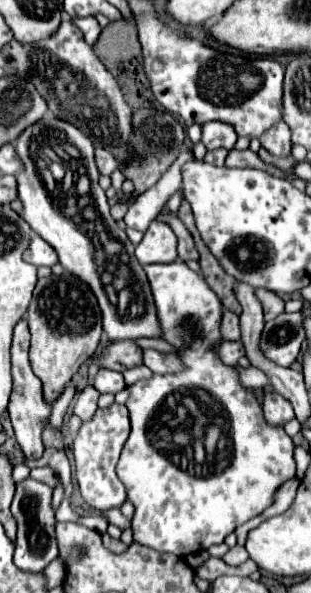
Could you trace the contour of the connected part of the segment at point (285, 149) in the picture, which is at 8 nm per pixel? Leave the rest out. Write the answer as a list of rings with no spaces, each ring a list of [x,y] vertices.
[[[284,121],[276,123],[270,131],[266,131],[266,135],[262,135],[260,141],[262,141],[262,147],[266,147],[270,153],[278,157],[284,157],[290,153],[290,129]]]

